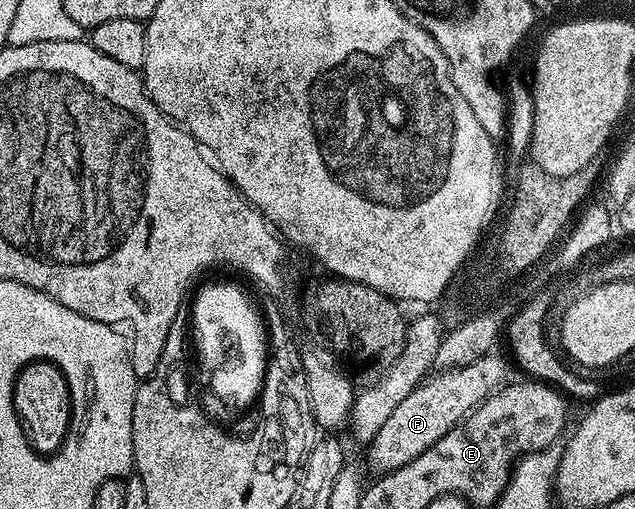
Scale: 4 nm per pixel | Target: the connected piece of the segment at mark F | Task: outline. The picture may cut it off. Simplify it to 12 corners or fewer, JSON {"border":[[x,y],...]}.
{"border":[[498,352],[429,377],[365,447],[404,468],[507,381]]}

